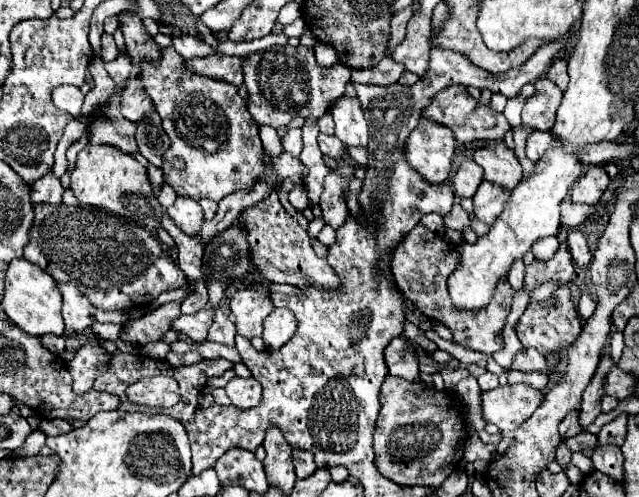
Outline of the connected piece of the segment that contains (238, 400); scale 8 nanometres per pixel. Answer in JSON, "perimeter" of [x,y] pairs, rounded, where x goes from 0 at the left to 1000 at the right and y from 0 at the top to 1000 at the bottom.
{"perimeter":[[[362,761],[352,777],[355,797],[371,821],[396,821],[408,805],[408,773],[396,761]]]}

